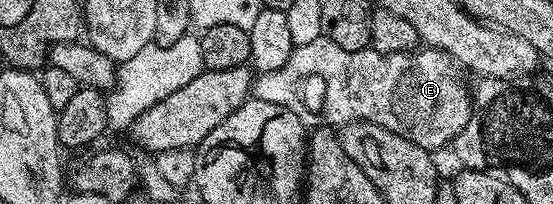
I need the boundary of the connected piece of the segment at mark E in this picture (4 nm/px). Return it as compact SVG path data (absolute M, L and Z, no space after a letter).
M321 37L318 41L310 41L310 45L295 48L290 53L290 61L286 61L282 69L274 69L274 73L257 74L252 81L252 95L290 109L290 113L297 115L308 129L357 121L373 123L406 137L406 141L414 141L414 145L424 147L432 153L435 152L435 147L444 147L447 143L449 146L456 135L466 129L472 116L472 92L469 84L464 84L452 72L452 67L454 68L452 58L433 47L421 46L415 51L387 53L371 49L351 51Z

